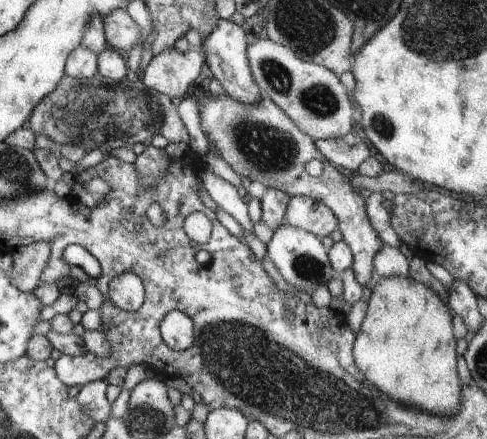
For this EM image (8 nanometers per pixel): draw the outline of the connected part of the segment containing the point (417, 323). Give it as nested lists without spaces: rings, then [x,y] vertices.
[[[385,277],[372,285],[365,320],[356,333],[353,359],[360,373],[405,407],[455,417],[461,409],[462,382],[457,372],[453,312],[421,281]]]

